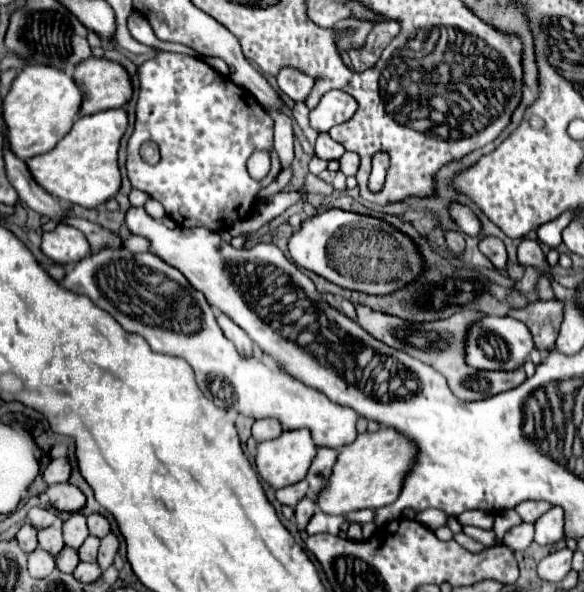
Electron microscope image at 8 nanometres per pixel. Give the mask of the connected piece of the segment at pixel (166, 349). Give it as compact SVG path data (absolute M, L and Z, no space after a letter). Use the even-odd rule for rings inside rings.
M102 250L98 254L90 254L84 260L80 260L74 266L74 270L66 272L66 278L64 278L62 284L70 292L84 294L96 306L100 306L102 310L110 312L124 326L124 330L136 332L136 334L144 336L154 352L184 358L194 368L198 386L218 406L230 408L230 410L234 410L234 412L238 412L242 416L252 416L256 420L258 418L276 418L282 424L284 430L308 428L312 432L312 440L314 440L316 446L342 448L342 446L350 444L356 438L356 420L358 420L358 414L354 410L350 410L346 406L340 406L340 404L334 404L324 392L314 390L314 388L302 384L300 380L292 378L290 374L286 374L286 372L282 372L278 368L272 370L270 366L266 366L262 360L258 360L254 356L246 358L246 356L238 354L238 350L234 348L234 344L230 340L226 340L226 336L218 328L216 318L212 314L212 308L204 302L204 296L200 292L198 292L198 306L202 308L202 326L194 334L182 334L182 332L172 332L172 330L164 330L164 328L152 328L152 326L146 326L146 324L142 324L142 322L126 316L124 312L120 312L104 296L104 292L100 290L100 286L96 282L98 270L104 264L116 262L120 258L132 258L132 252L130 250ZM216 380L220 384L212 388L212 384Z

